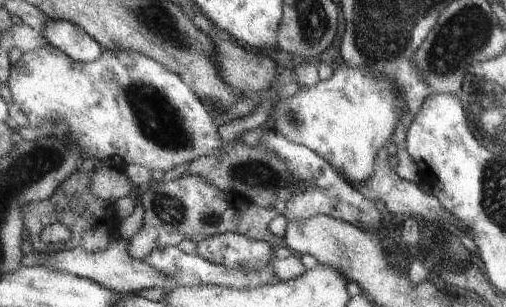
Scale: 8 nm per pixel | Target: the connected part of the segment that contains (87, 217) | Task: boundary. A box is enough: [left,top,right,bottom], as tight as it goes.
[25,172,119,254]

